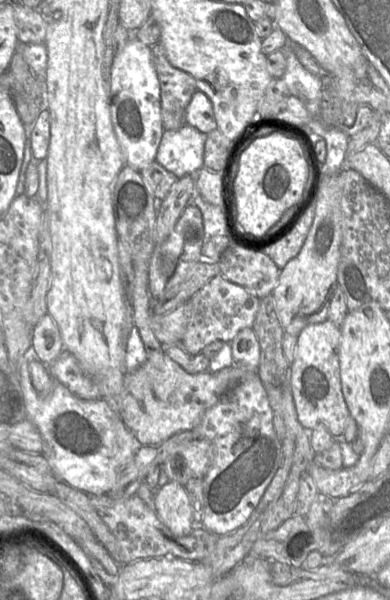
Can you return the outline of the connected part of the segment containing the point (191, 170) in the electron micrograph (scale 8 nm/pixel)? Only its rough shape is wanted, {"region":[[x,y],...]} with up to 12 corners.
{"region":[[165,130],[155,162],[177,178],[203,168],[206,134]]}

